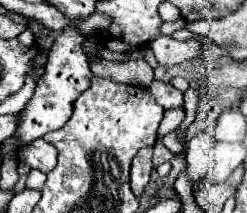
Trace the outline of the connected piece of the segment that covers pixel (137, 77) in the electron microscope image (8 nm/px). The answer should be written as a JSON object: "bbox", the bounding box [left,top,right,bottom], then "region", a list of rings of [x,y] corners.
{"bbox":[91,58,153,88],"region":[[[103,58],[91,60],[91,72],[111,82],[137,84],[143,88],[153,82],[153,68],[145,60],[125,60],[125,62],[109,62]]]}

